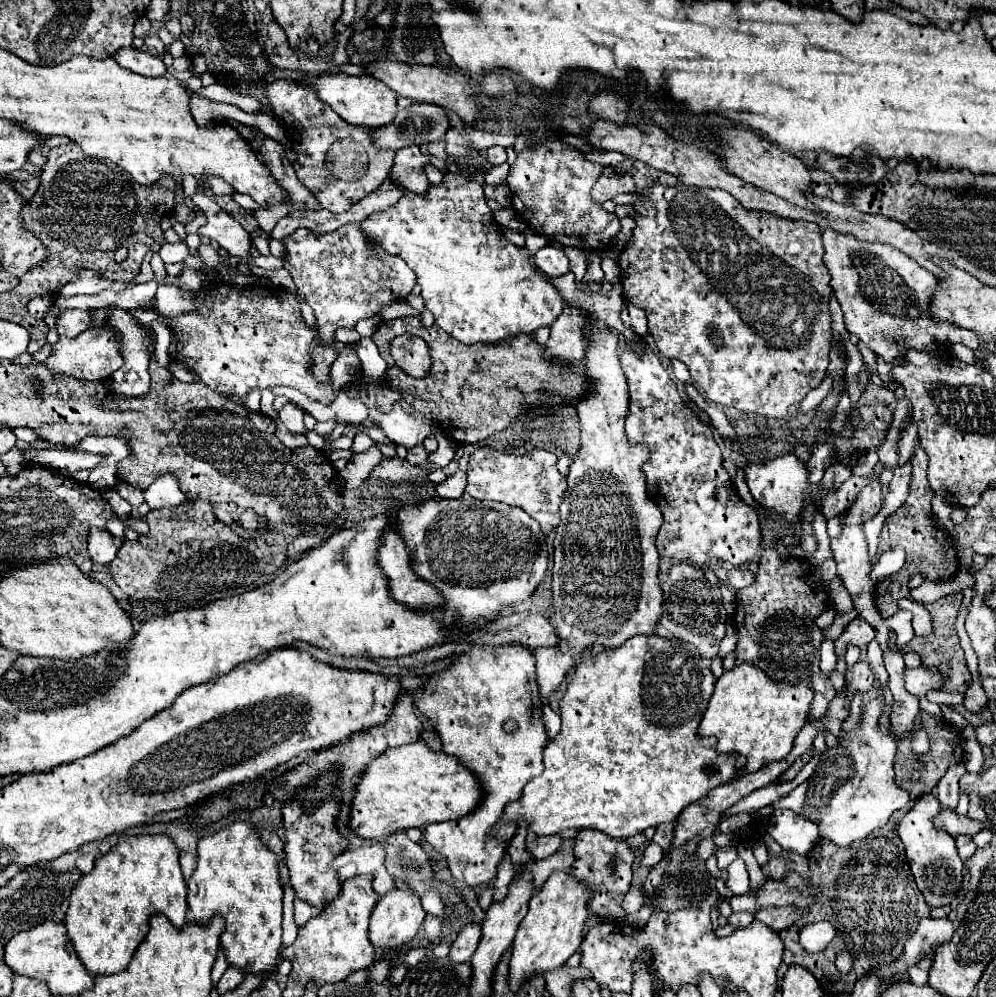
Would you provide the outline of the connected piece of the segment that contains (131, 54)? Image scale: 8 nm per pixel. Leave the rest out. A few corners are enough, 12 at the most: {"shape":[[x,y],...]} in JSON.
{"shape":[[132,46],[118,50],[114,60],[140,76],[164,76],[158,56]]}

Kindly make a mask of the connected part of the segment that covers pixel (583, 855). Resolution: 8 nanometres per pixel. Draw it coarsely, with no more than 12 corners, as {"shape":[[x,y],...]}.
{"shape":[[598,830],[574,838],[572,874],[592,912],[622,920],[634,850]]}

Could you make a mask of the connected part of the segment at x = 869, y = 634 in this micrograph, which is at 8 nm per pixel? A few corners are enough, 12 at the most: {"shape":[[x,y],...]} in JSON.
{"shape":[[864,618],[852,620],[834,642],[836,656],[846,654],[848,644],[866,646],[876,628]]}

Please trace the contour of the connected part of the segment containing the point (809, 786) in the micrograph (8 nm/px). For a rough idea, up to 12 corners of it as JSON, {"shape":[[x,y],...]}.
{"shape":[[870,700],[812,776],[778,804],[848,846],[910,796],[898,738]]}

